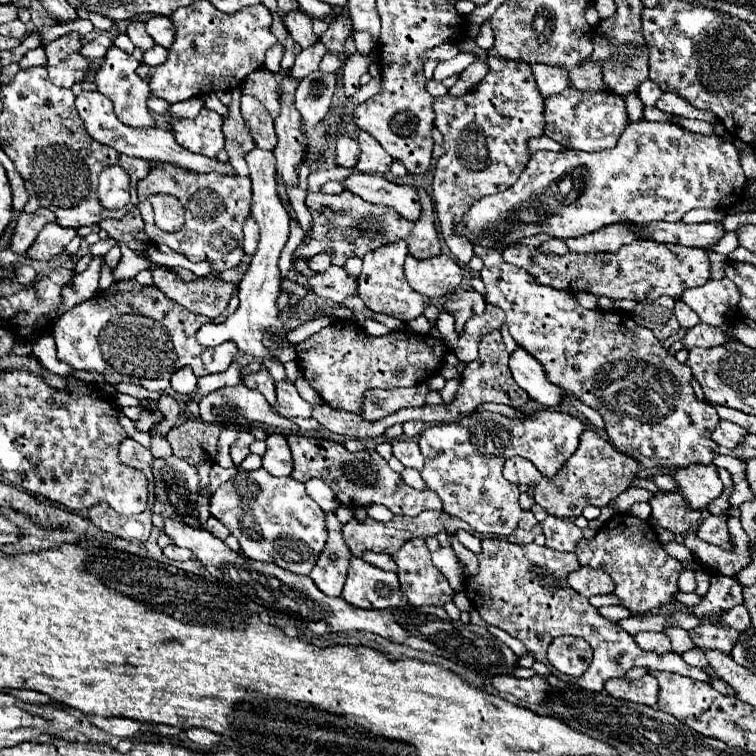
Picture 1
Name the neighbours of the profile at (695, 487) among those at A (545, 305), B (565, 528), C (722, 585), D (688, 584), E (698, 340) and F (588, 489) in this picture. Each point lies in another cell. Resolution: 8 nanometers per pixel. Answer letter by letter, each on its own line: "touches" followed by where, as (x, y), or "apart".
A: touches (694, 462)
B: apart
C: apart
D: apart
E: apart
F: apart

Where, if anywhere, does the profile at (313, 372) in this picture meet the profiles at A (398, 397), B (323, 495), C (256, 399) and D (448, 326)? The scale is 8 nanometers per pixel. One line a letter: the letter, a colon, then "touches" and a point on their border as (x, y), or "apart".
A: touches (393, 388)
B: apart
C: apart
D: touches (445, 343)

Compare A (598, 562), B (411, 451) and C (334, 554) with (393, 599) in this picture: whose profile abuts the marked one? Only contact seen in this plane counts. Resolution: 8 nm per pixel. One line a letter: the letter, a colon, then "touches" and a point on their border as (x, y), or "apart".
A: apart
B: apart
C: touches (346, 576)

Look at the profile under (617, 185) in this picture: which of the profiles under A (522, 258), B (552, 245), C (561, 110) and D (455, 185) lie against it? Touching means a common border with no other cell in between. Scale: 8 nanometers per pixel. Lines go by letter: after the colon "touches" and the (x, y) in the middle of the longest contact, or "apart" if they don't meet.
A: touches (510, 245)
B: touches (557, 238)
C: touches (598, 150)
D: touches (481, 198)

